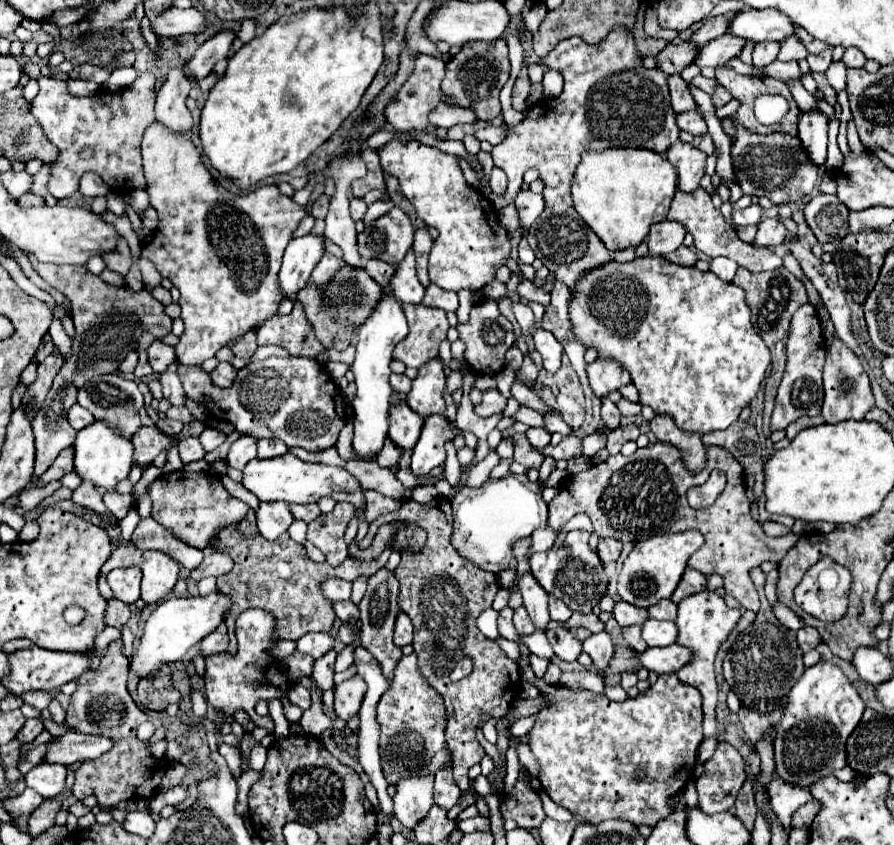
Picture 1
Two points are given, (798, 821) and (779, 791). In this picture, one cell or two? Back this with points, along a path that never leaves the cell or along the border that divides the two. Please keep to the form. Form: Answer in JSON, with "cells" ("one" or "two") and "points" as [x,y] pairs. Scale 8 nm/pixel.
{"cells":"two","points":[[792,819],[792,815],[796,812],[796,809],[799,809],[800,807],[802,807],[802,805],[805,805],[806,803],[815,800]]}

